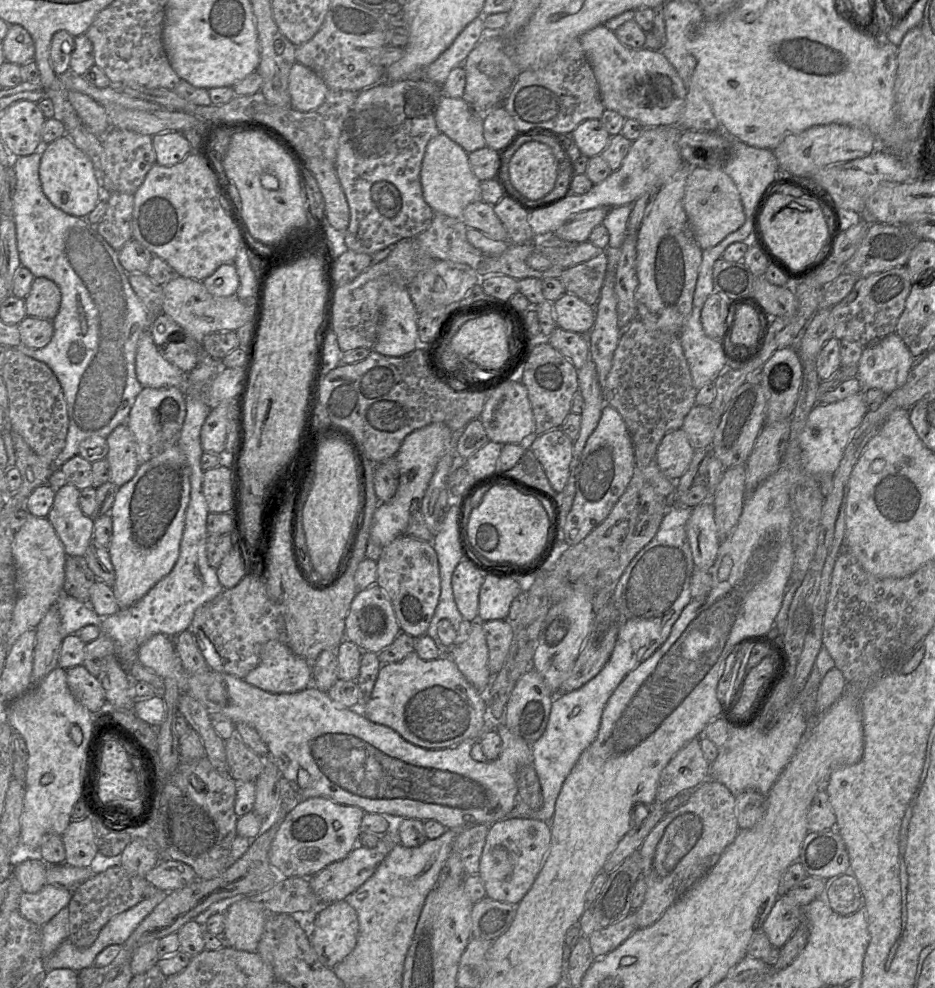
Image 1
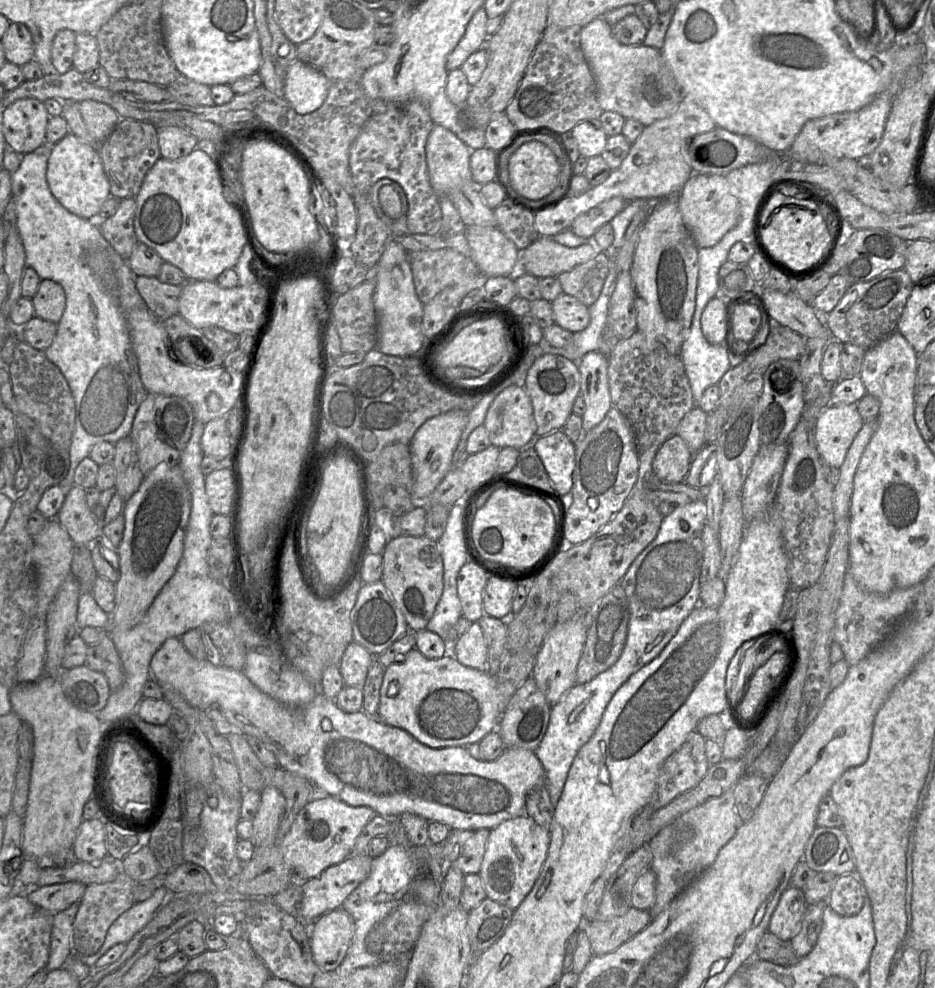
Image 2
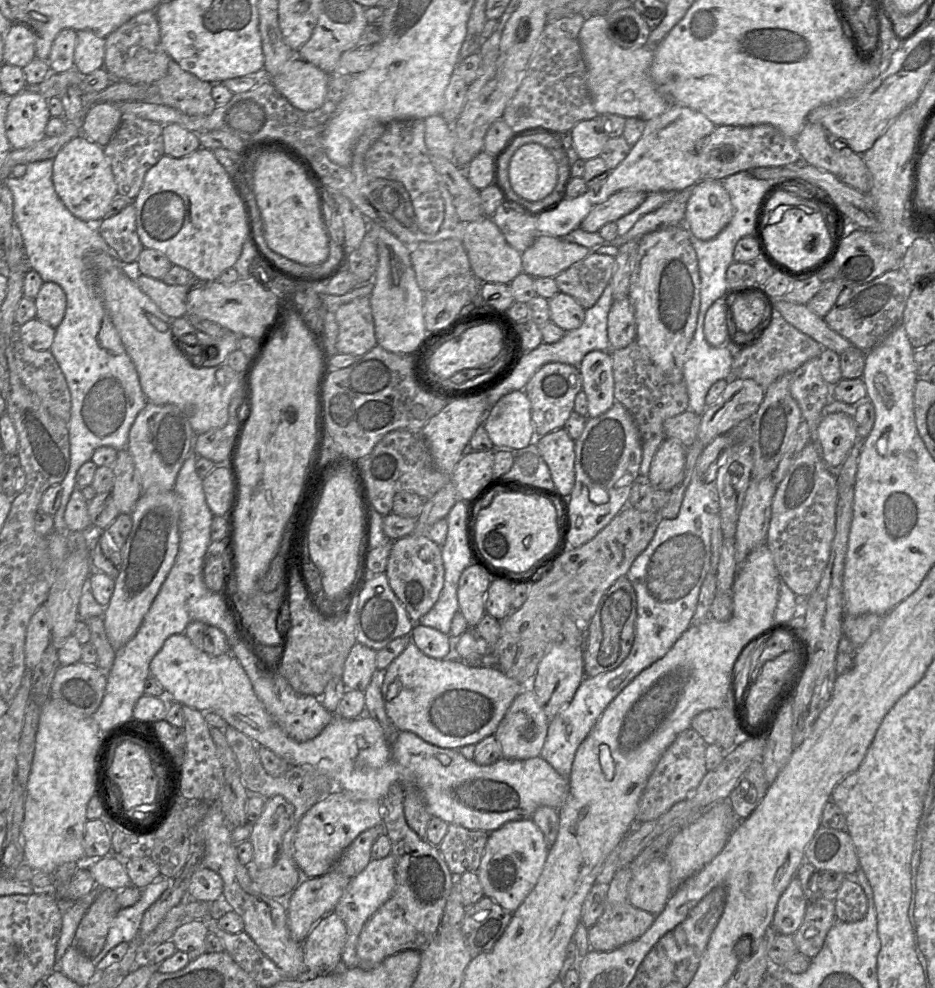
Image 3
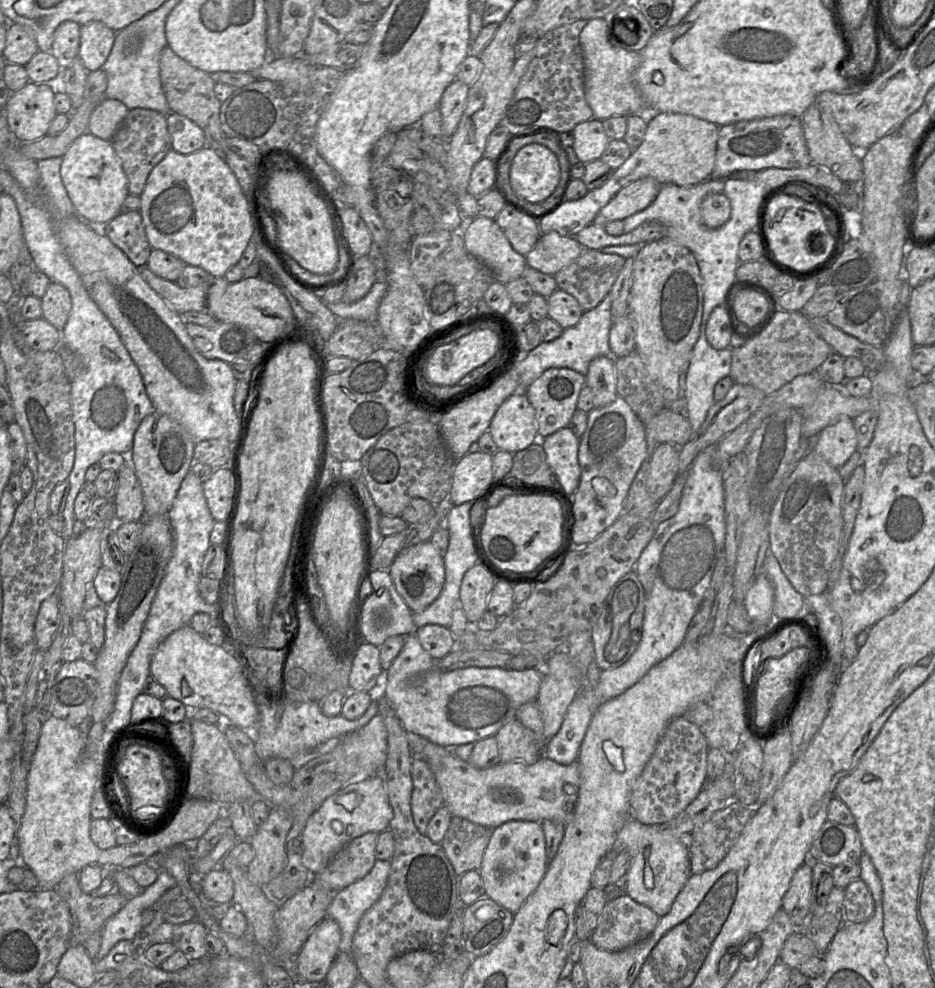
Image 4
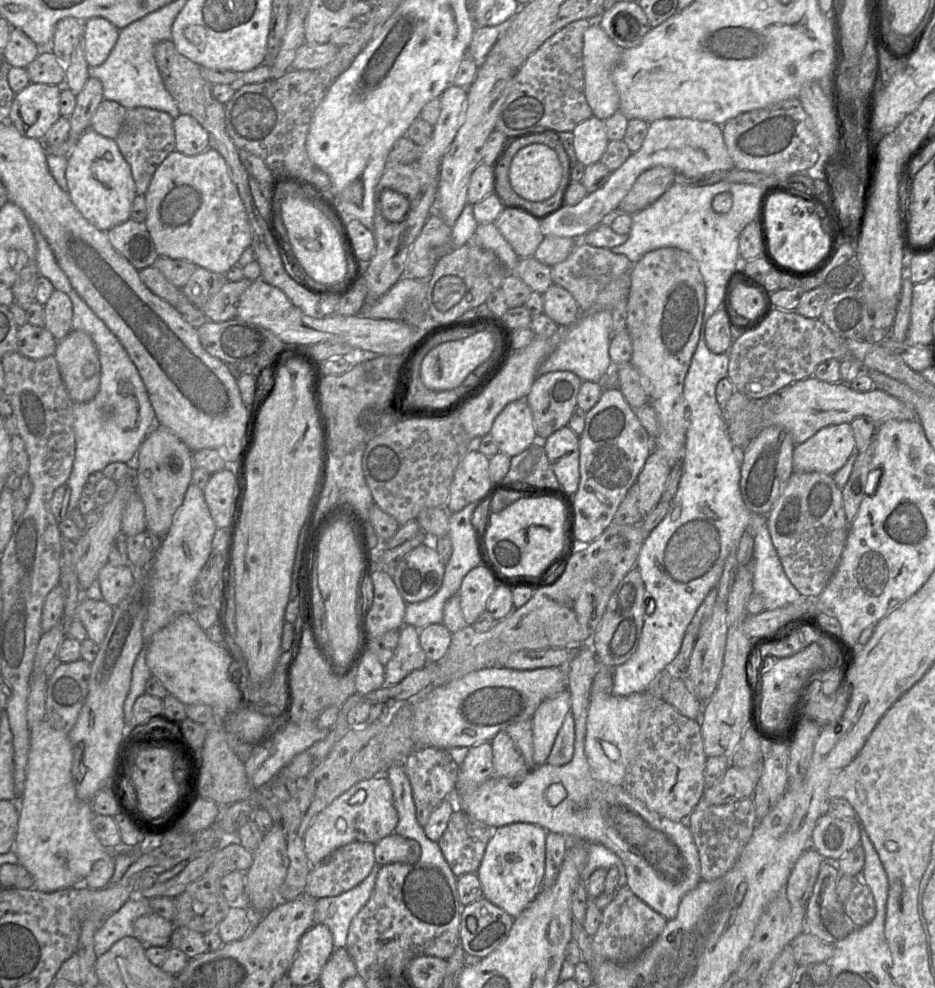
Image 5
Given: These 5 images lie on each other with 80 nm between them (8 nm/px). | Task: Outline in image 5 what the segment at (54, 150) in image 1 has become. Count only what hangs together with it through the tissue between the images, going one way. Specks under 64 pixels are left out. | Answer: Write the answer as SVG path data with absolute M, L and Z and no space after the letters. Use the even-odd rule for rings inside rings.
M87 129L67 157L65 176L71 201L97 229L107 232L131 218L131 206L137 195L136 186L131 167L114 139Z

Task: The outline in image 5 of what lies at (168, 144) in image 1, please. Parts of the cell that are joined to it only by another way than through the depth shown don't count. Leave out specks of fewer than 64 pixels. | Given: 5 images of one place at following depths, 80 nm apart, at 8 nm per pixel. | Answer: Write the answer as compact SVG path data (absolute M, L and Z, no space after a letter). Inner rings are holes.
M190 115L173 119L175 150L186 156L198 155L209 148L208 133Z

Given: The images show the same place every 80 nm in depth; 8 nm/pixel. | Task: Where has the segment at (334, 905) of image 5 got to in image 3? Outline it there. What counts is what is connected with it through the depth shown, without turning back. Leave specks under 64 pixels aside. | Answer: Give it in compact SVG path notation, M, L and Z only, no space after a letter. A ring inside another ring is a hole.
M392 854L382 859L371 859L365 869L352 878L334 908L347 929L347 939L342 952L341 963L348 969L357 967L357 942L367 920L391 897L395 888L395 859Z

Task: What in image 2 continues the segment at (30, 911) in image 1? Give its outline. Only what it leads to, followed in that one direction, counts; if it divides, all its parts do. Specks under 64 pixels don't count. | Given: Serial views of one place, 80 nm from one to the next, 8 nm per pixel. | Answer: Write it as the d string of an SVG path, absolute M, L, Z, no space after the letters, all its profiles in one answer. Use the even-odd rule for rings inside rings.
M81 882L57 883L35 886L25 892L27 899L52 914L67 909L83 897L87 885Z

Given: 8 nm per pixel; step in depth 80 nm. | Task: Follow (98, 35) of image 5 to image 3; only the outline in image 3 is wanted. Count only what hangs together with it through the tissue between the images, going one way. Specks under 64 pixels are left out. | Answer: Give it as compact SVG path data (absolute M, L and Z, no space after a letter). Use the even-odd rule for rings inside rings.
M89 30L76 32L74 68L83 75L102 68L105 57L105 38L98 37Z

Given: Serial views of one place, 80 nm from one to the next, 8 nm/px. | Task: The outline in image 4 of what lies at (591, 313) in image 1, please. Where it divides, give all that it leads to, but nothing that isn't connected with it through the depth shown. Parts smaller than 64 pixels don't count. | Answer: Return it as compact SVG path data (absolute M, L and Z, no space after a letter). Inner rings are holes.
M556 289L548 298L548 317L564 330L575 326L583 315L578 301L567 292Z

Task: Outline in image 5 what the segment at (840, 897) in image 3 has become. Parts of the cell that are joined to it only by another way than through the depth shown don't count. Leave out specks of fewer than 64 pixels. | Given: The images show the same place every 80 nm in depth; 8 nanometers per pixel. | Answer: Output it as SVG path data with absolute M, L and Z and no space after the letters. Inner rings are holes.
M860 879L844 903L847 916L857 927L869 924L876 914L875 900L870 888Z

